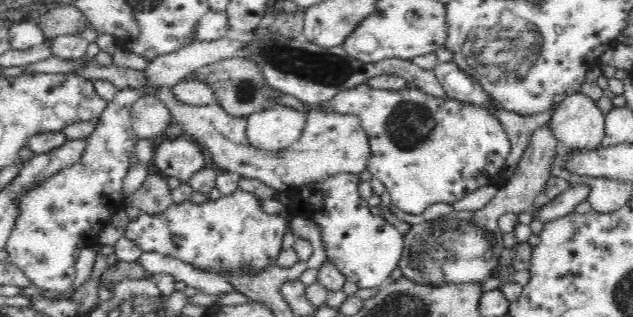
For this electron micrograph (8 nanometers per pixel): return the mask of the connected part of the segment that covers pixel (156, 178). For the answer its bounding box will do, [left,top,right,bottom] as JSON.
[125,170,173,215]

